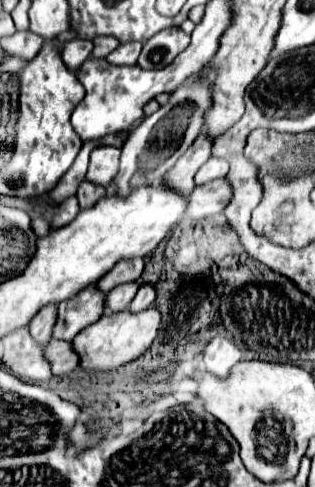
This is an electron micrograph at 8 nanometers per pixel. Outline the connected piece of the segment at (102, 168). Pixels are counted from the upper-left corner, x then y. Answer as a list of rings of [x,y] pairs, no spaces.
[[[96,146],[90,154],[90,166],[86,172],[86,180],[108,188],[114,174],[118,172],[118,160],[120,160],[120,148]]]

